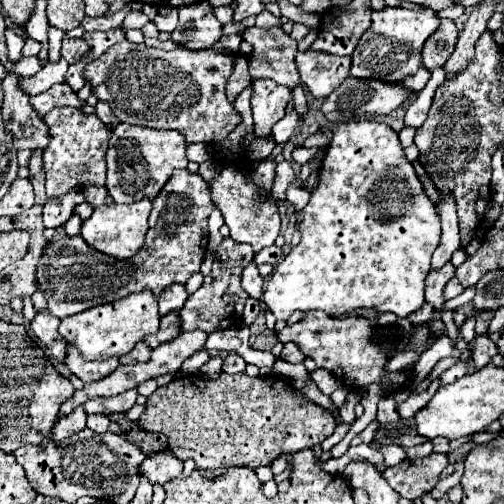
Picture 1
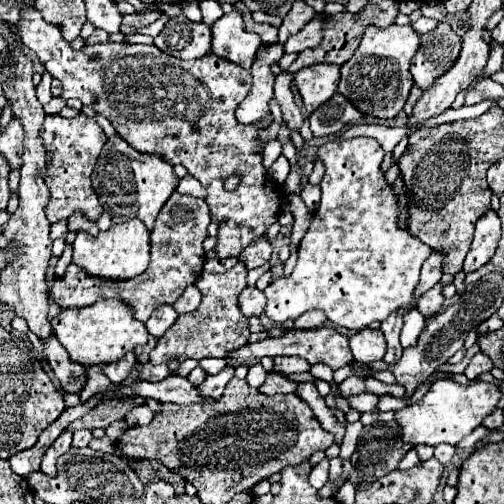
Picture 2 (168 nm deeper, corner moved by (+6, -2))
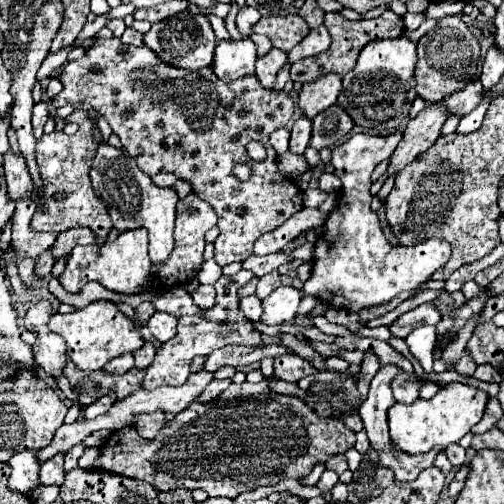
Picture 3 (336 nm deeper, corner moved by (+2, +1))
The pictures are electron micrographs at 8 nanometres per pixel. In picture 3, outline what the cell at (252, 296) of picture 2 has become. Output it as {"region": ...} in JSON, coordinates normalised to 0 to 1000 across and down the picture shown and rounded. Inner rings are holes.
{"region":[[[494,585],[494,589],[482,589],[478,593],[478,617],[486,621],[486,629],[494,637],[514,637],[518,629],[518,617],[522,617],[522,605],[518,605],[518,593],[510,585]]]}

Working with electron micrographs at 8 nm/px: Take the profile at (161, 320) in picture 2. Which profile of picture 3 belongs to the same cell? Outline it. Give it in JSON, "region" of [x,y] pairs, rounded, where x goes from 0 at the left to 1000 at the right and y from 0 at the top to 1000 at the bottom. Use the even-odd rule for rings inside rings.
{"region":[[[312,617],[312,621],[292,637],[292,649],[296,649],[296,657],[304,661],[308,673],[315,673],[315,677],[335,677],[335,673],[347,669],[347,661],[351,661],[351,629],[339,625],[339,621]]]}

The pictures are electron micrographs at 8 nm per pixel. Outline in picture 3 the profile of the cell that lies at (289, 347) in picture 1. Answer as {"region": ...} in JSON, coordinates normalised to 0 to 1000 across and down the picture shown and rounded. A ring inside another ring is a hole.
{"region":[[[565,704],[546,712],[546,744],[562,756],[593,756],[617,740],[629,740],[629,732],[593,704]]]}

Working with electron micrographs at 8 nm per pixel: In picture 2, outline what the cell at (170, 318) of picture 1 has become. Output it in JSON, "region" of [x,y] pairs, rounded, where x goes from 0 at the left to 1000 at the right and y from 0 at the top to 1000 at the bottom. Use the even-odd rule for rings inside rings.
{"region":[[[296,667],[296,679],[288,687],[272,687],[272,694],[264,694],[272,702],[272,718],[288,722],[296,714],[296,698],[308,690],[308,683],[312,683],[312,675],[304,667]]]}

